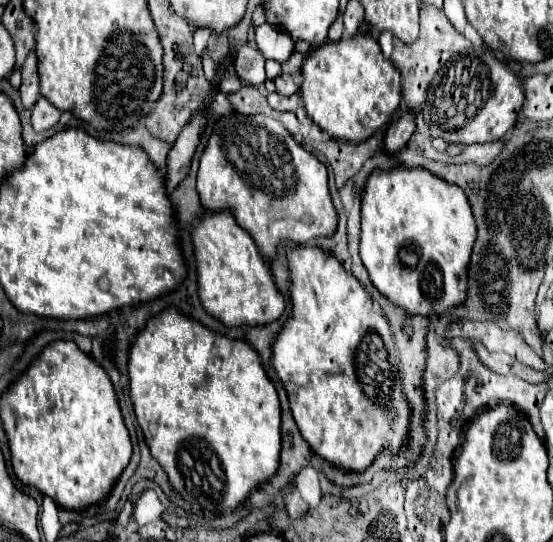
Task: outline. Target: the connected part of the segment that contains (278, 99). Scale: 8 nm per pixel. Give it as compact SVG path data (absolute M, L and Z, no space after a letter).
M278 92L268 94L268 104L274 110L296 110L298 108L298 102L300 102L300 96L298 94L292 94L292 96L282 96Z

